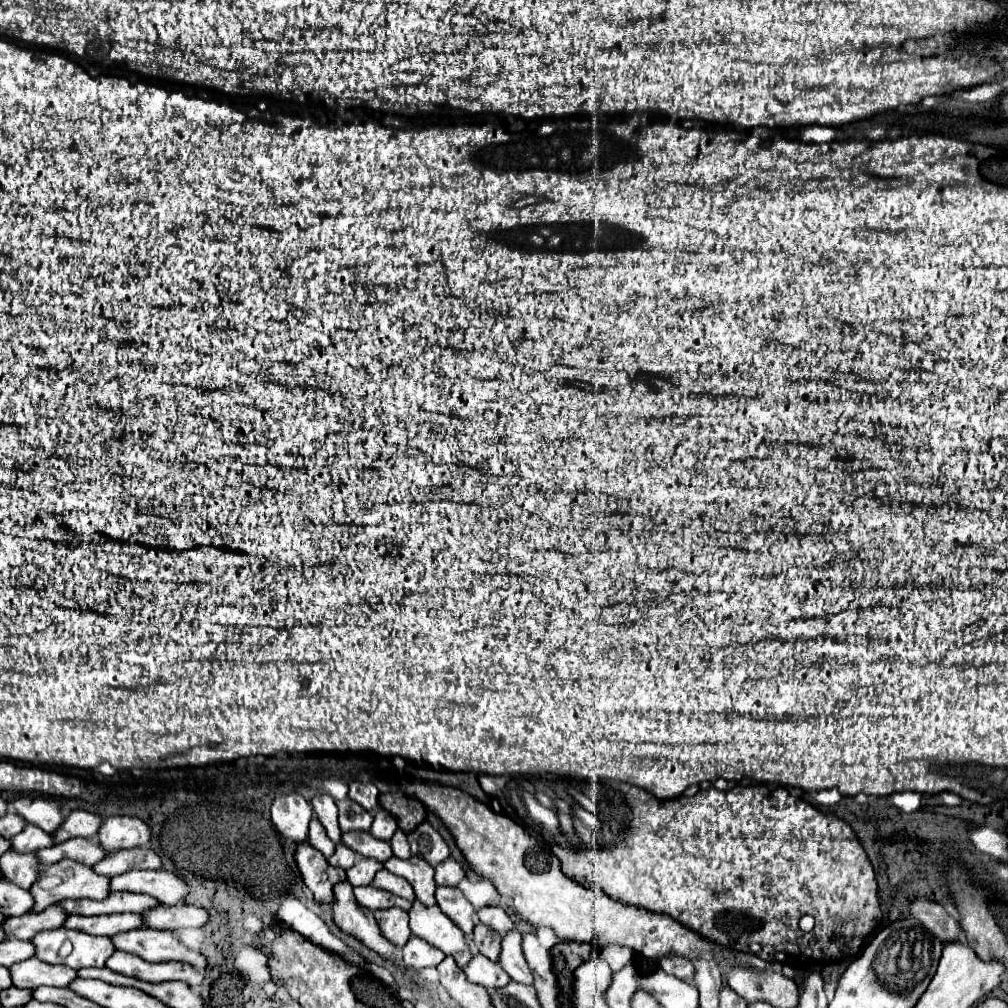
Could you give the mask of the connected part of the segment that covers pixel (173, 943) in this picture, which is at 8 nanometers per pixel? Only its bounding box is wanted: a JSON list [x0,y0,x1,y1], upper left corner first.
[113,929,205,971]

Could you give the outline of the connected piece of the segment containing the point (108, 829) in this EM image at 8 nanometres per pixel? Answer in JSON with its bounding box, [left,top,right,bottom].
[97,815,151,851]

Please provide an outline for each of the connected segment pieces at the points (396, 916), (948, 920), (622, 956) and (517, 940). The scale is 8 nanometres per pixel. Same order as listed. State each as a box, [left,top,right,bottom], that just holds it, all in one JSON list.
[[375,907,411,947],[909,897,961,943],[599,945,633,971],[499,929,533,985]]

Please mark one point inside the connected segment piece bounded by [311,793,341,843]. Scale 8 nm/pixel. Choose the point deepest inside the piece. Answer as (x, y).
(324, 807)

